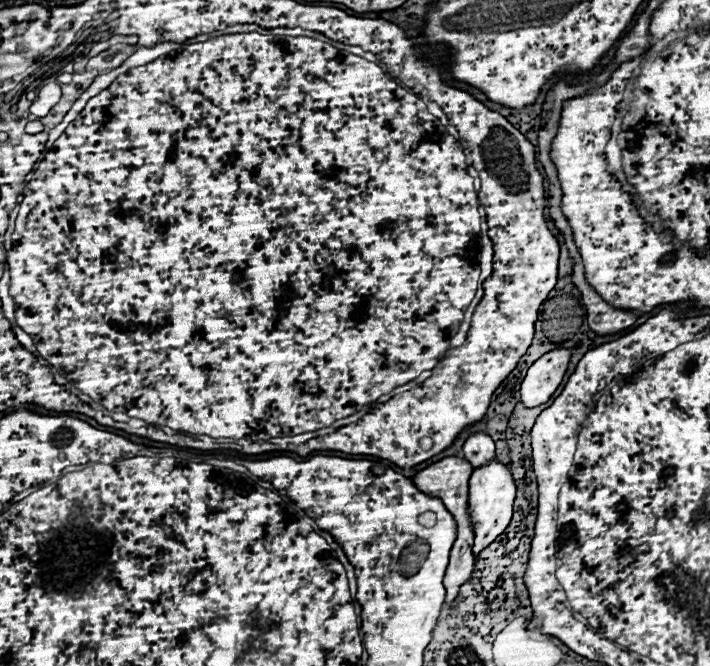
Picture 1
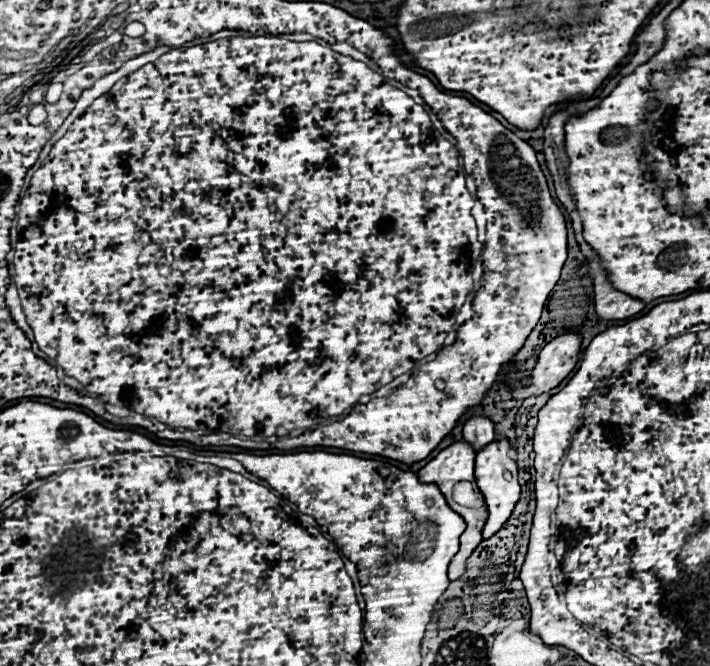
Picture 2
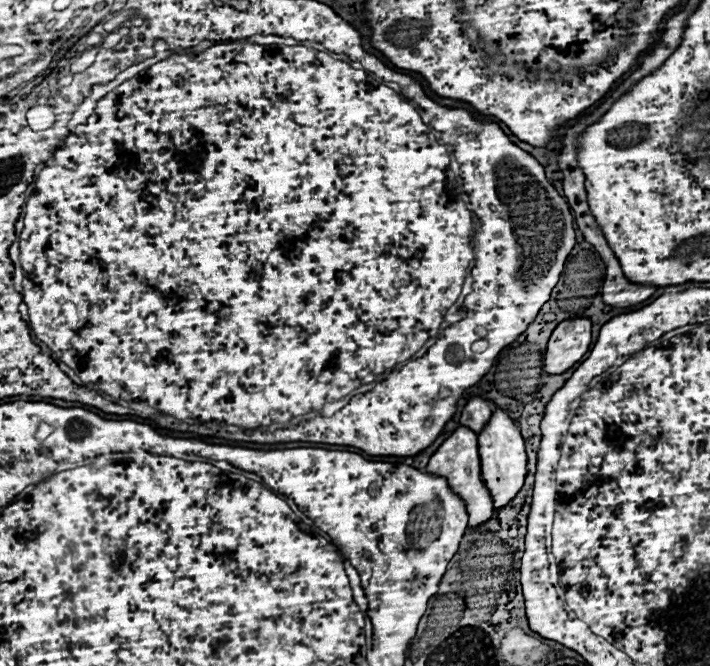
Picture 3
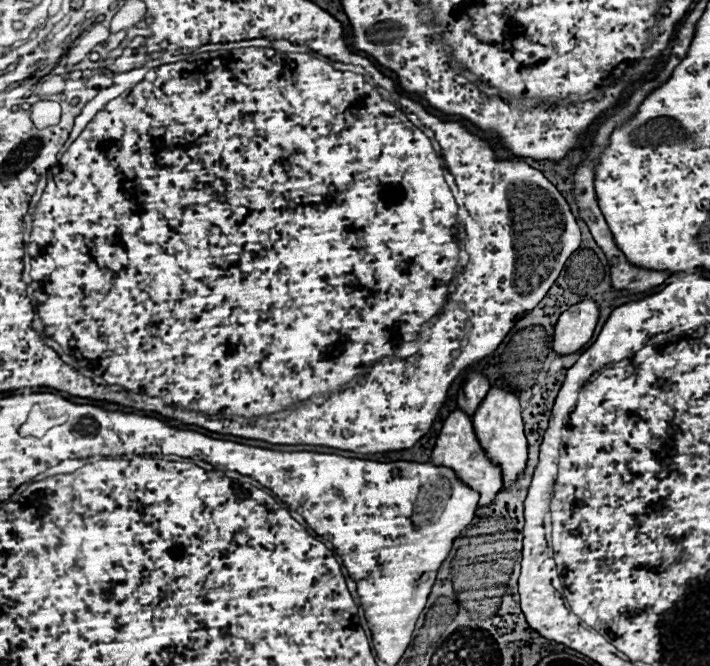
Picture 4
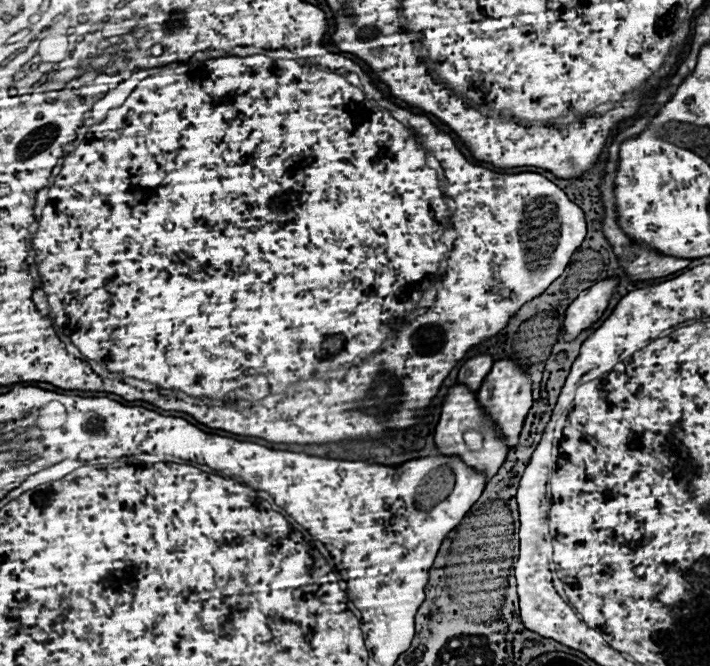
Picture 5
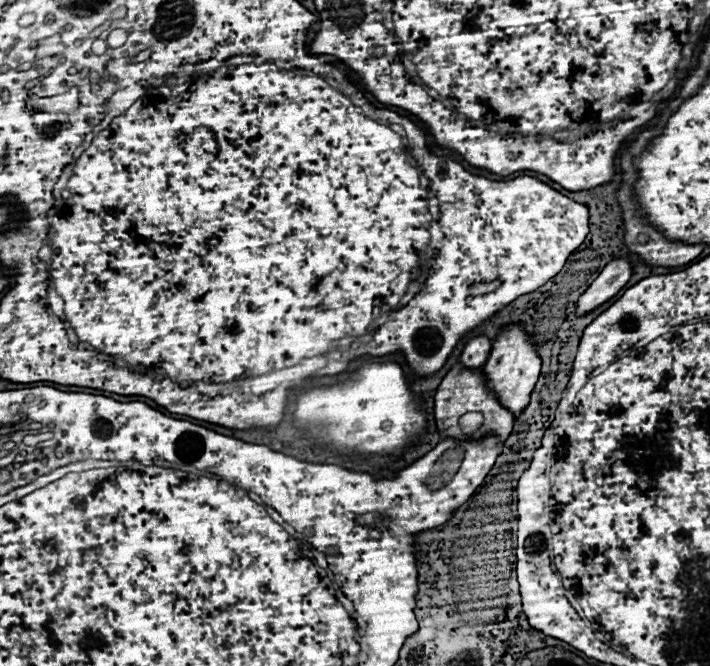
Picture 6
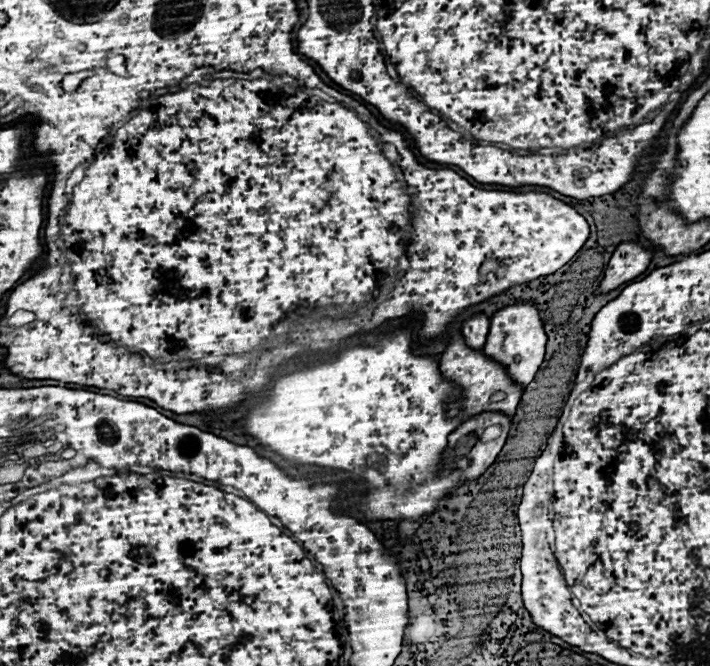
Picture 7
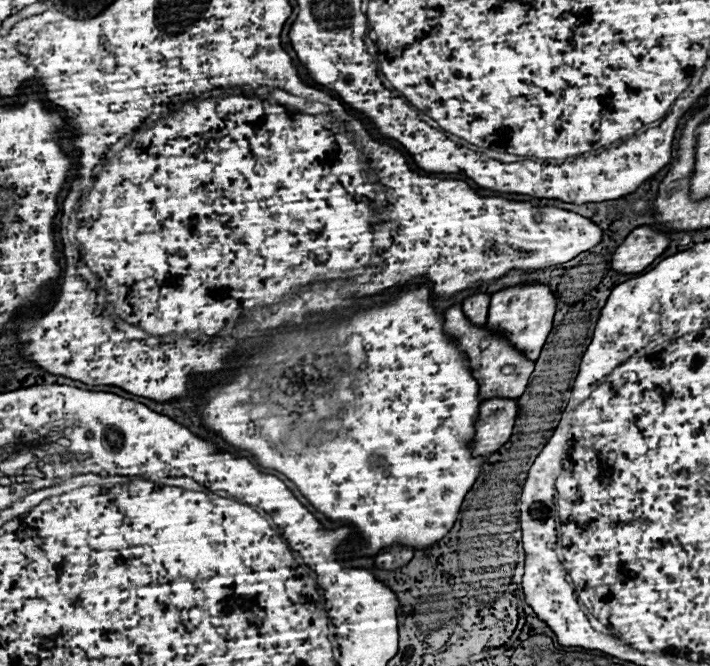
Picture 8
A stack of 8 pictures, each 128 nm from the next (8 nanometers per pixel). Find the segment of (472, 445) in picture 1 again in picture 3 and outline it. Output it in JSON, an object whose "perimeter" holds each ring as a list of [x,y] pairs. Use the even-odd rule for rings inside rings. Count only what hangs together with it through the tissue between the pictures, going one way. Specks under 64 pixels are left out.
{"perimeter":[[[470,396],[470,400],[466,402],[462,416],[460,416],[460,424],[470,428],[472,432],[480,434],[480,430],[488,424],[492,416],[492,404],[480,396]]]}

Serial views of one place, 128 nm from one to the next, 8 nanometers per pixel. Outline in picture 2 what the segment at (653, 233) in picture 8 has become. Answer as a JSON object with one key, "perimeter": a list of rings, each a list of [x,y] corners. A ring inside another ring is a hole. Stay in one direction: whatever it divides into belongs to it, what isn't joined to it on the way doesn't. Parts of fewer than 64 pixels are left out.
{"perimeter":[[[568,332],[556,336],[542,348],[528,380],[528,390],[532,390],[534,396],[550,392],[574,370],[580,356],[580,342],[578,334]]]}

